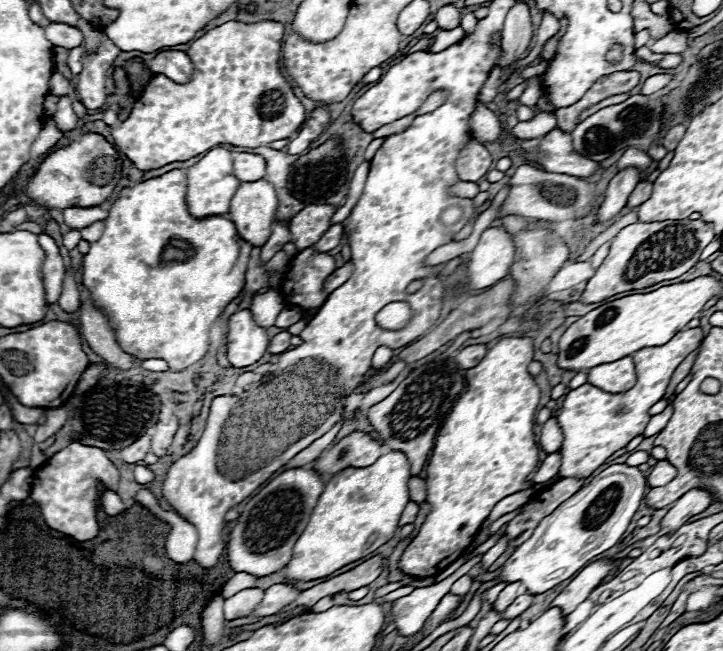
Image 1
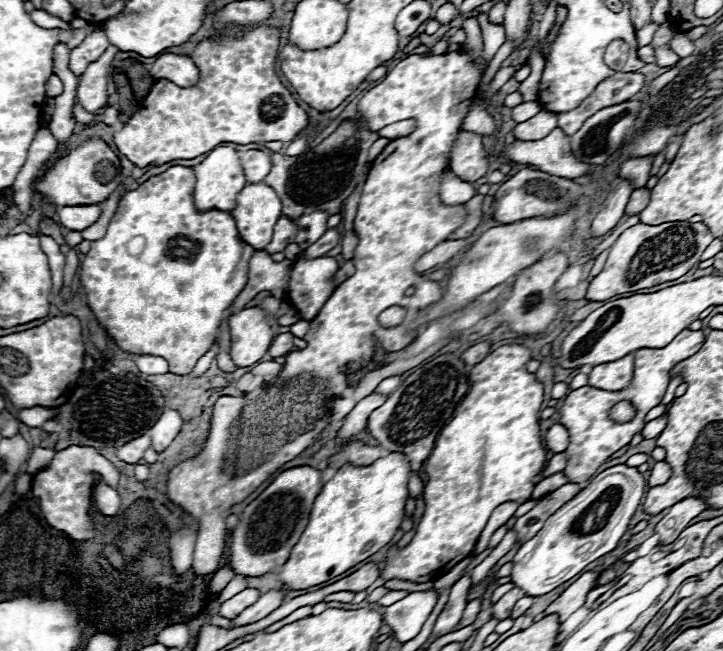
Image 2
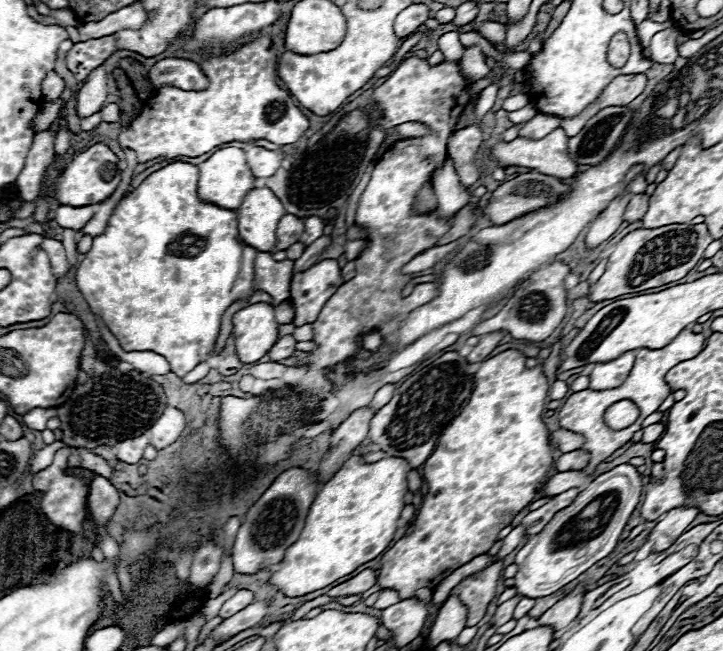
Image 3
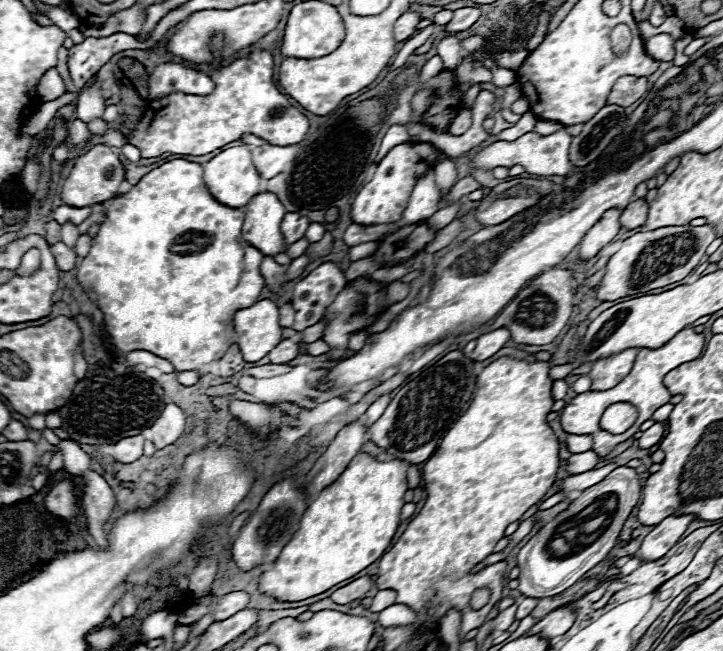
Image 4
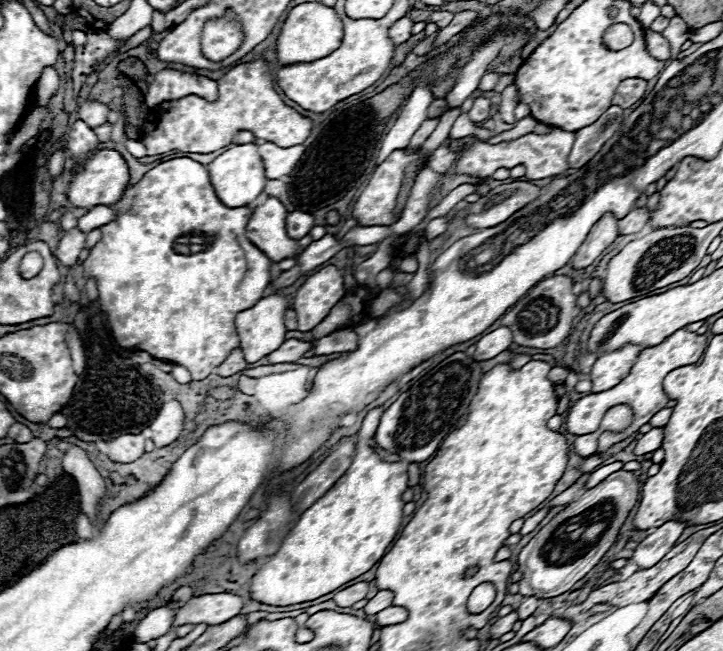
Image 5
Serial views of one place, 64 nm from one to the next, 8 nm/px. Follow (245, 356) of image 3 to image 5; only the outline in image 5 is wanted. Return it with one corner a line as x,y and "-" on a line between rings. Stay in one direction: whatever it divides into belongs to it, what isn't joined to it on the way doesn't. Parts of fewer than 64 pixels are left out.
272,294
236,316
240,348
248,362
258,362
286,340
284,314
288,308
290,300
286,296

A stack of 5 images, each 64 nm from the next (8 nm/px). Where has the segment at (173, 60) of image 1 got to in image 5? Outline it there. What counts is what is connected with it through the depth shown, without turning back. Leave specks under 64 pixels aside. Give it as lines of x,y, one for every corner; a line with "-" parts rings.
162,70
154,76
154,82
150,84
150,90
146,94
146,104
154,108
162,102
178,100
190,94
196,94
208,102
214,102
218,100
218,84
204,76
184,74
178,70

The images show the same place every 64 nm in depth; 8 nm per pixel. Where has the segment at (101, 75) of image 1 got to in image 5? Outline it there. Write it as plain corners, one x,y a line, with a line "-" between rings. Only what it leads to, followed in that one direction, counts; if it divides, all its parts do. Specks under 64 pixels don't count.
80,100
78,116
80,116
80,120
84,120
90,128
98,128
98,126
106,124
106,122
108,122
108,112
110,112
110,108
104,106
104,104

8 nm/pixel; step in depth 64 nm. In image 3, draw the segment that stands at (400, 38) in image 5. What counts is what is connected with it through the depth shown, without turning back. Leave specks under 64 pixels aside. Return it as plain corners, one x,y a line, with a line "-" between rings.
410,4
404,12
400,12
400,16
396,18
394,30
398,38
408,38
410,34
414,34
424,22
428,20
428,8
424,4

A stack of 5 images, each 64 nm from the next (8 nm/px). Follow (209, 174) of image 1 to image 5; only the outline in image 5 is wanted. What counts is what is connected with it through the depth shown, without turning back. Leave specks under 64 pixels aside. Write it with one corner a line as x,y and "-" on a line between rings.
254,142
232,144
232,148
228,148
224,154
220,154
214,162
208,164
208,172
210,172
210,180
212,180
212,186
218,194
218,198
230,208
248,206
264,190
264,182
266,182
264,162
262,162
262,158
258,154
258,146

